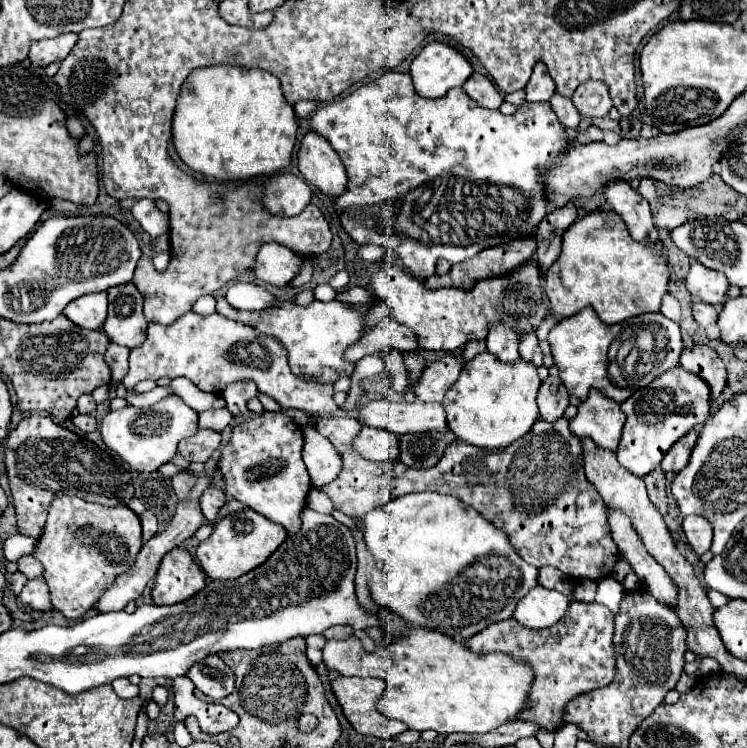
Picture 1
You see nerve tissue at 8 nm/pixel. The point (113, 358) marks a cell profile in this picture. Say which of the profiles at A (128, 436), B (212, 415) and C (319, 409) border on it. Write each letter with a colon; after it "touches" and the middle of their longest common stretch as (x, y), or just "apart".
A: apart
B: apart
C: touches (127, 365)

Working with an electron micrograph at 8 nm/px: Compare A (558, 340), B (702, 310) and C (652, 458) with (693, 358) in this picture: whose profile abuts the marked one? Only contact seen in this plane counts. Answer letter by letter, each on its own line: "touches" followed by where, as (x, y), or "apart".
A: touches (680, 355)
B: apart
C: touches (698, 376)

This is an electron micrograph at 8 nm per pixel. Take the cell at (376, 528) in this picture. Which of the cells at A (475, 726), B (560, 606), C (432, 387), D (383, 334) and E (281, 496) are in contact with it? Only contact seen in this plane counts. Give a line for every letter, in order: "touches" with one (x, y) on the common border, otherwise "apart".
A: touches (437, 631)
B: touches (520, 598)
C: apart
D: apart
E: apart

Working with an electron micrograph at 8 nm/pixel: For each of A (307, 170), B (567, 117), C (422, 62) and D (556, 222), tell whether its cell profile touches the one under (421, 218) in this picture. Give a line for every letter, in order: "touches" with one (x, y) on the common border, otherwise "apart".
A: touches (338, 156)
B: touches (556, 115)
C: touches (427, 96)
D: touches (541, 220)

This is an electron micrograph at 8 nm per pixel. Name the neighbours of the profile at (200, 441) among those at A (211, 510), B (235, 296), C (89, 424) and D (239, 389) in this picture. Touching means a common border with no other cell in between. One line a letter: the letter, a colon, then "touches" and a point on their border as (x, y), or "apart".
A: apart
B: apart
C: apart
D: apart

